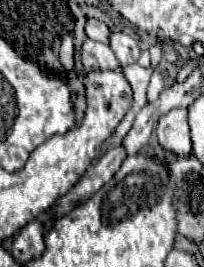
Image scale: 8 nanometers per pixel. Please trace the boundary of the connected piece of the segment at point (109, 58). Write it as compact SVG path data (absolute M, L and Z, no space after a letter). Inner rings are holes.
M85 40L81 48L81 60L87 70L101 68L101 70L119 70L119 60L109 48L109 44L95 42L95 40Z

